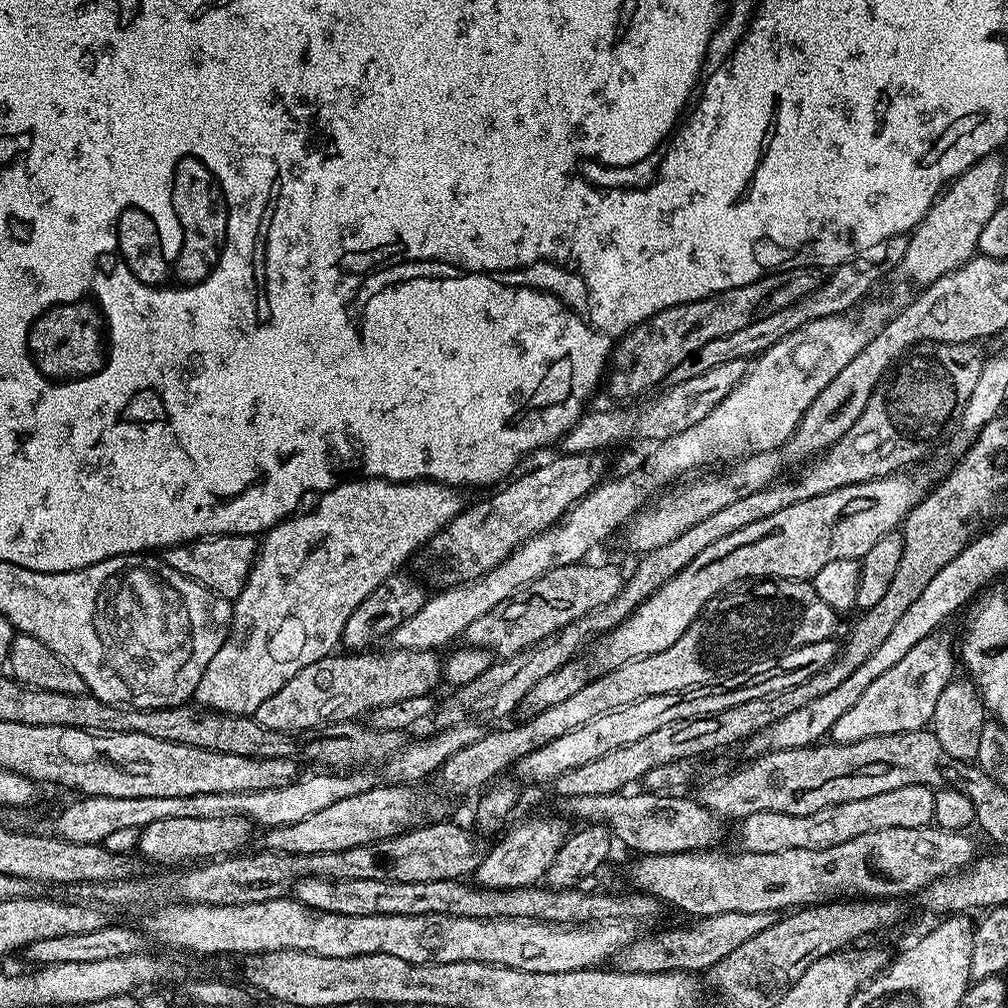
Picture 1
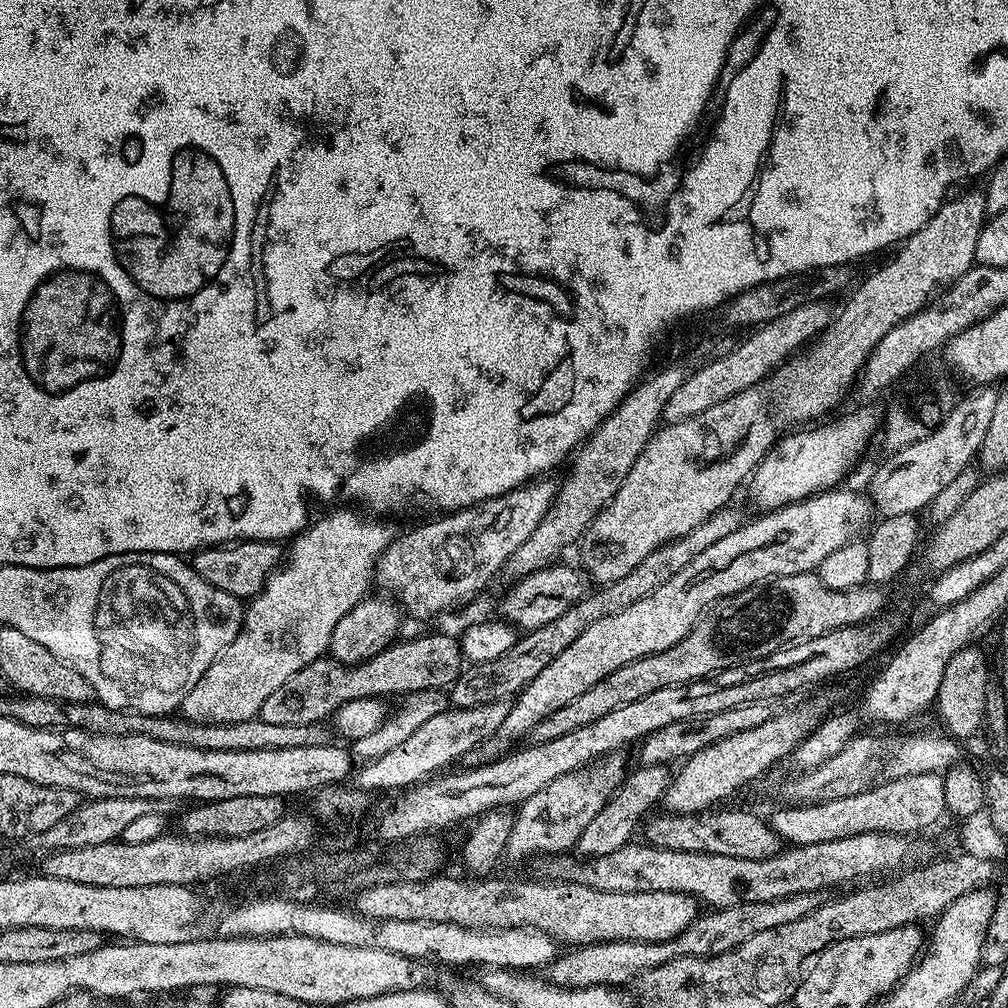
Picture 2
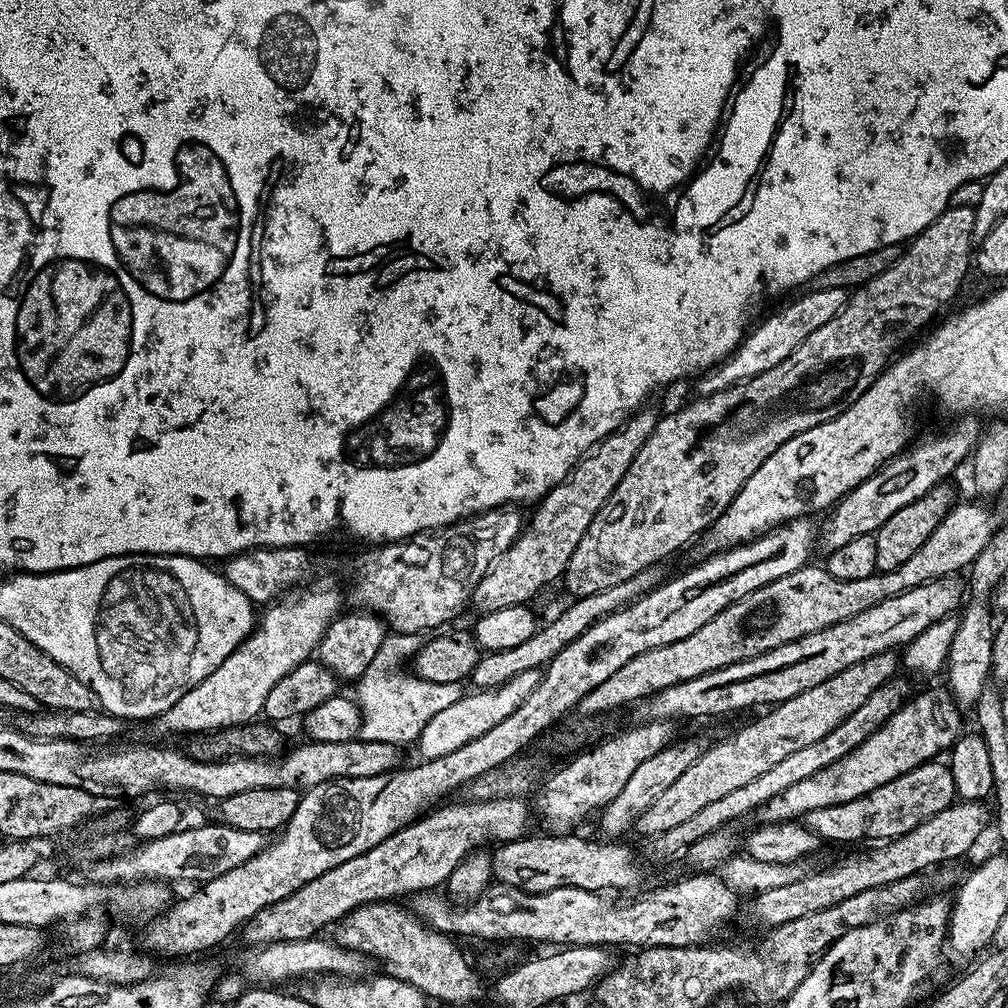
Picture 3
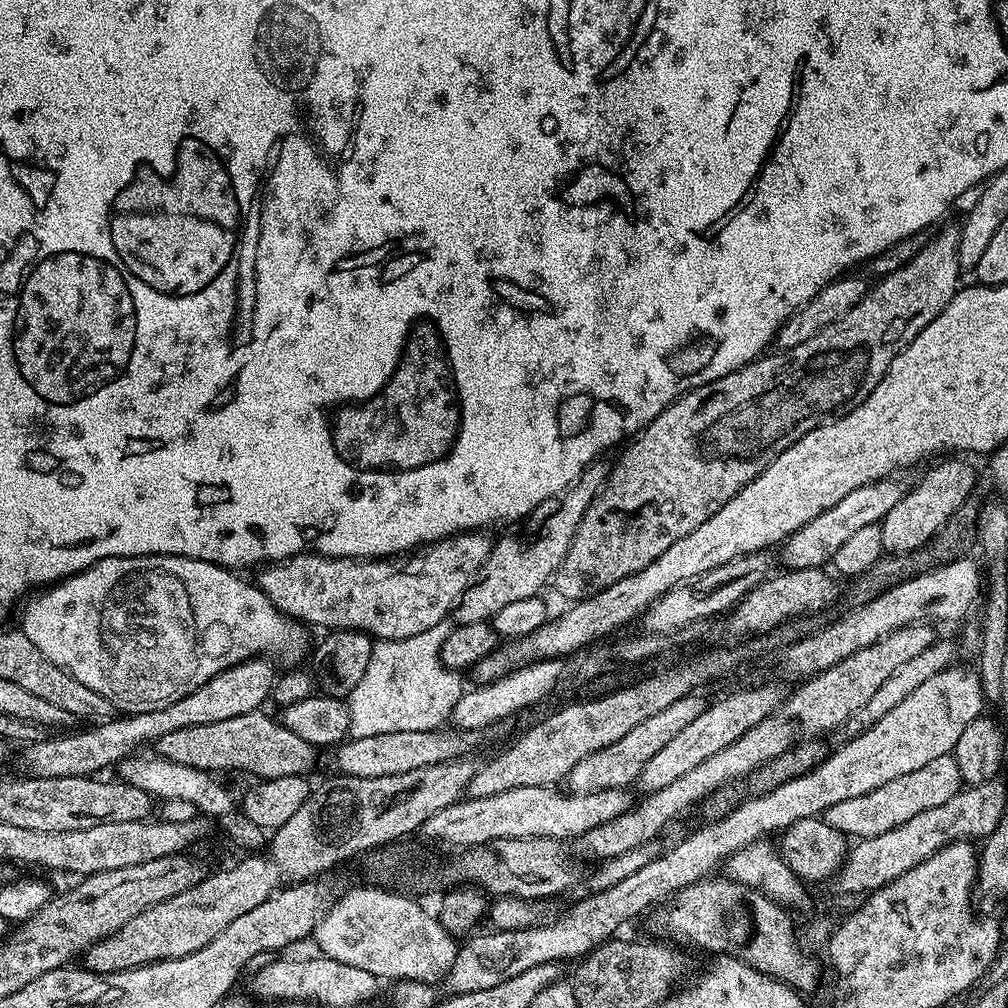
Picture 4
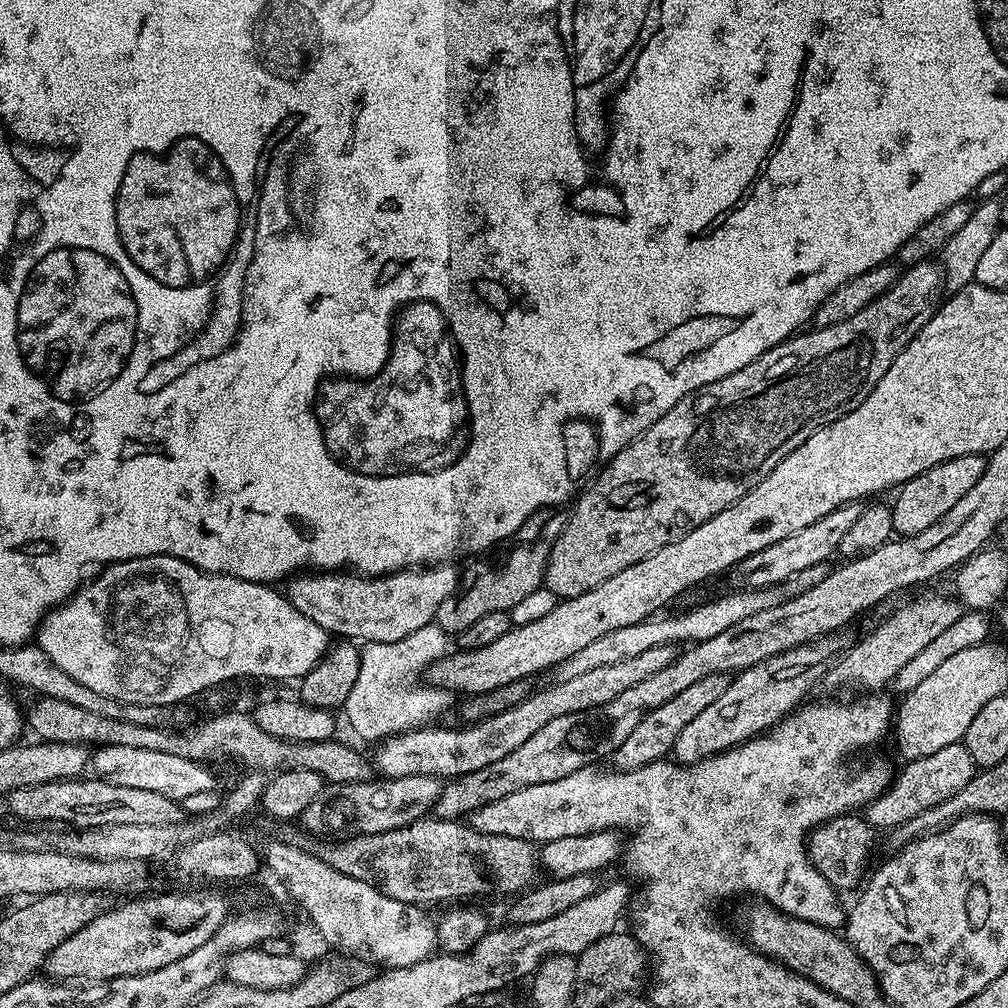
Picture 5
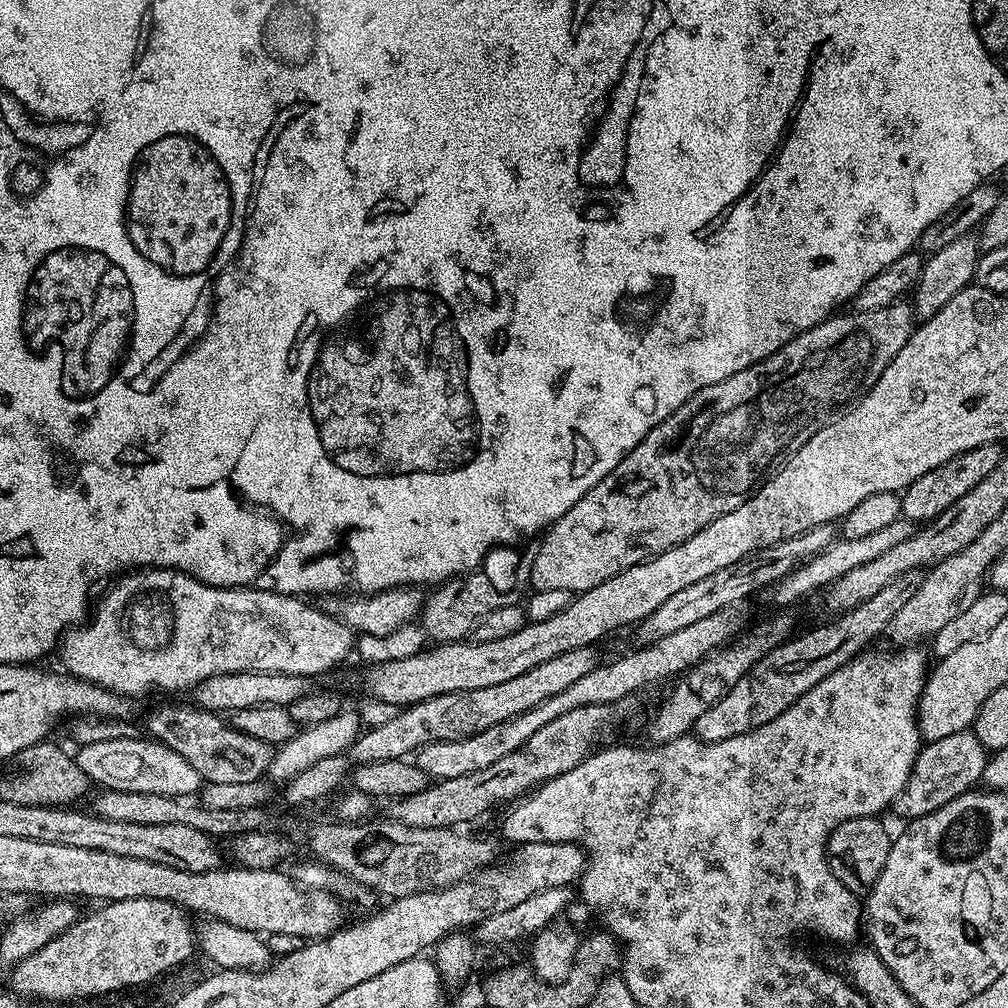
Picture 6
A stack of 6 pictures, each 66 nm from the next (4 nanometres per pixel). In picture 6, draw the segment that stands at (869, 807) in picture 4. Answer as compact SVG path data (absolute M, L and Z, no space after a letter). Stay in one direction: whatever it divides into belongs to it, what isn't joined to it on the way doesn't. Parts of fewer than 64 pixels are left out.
M971 730L927 741L914 762L908 785L904 787L902 794L898 794L891 811L897 812L902 818L901 821L907 822L946 806L946 802L975 789L981 783L988 757L989 753Z

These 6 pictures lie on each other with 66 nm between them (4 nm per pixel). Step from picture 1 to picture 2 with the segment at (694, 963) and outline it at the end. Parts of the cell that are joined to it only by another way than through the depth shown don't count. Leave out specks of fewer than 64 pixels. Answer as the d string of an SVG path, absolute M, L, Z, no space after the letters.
M823 891L790 894L786 898L778 898L770 902L742 902L738 906L726 906L708 910L697 915L686 930L682 930L672 940L660 942L638 942L637 940L602 940L599 944L585 944L573 947L568 953L557 955L546 969L547 979L553 984L563 984L569 988L585 988L606 984L624 986L632 975L643 974L654 966L662 966L679 956L717 956L737 948L746 938L754 938L754 934L762 934L762 930L774 930L774 926L783 926L804 918L826 899Z

